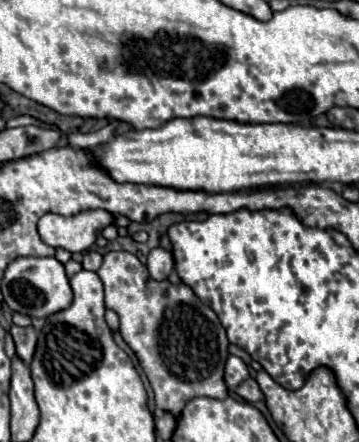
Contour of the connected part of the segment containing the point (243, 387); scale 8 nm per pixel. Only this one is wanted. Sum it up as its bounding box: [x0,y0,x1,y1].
[236,378,264,402]

